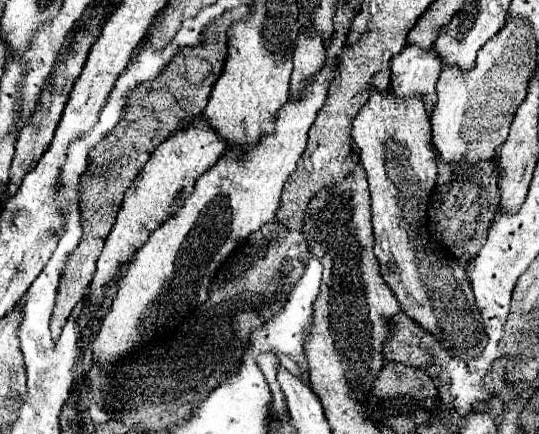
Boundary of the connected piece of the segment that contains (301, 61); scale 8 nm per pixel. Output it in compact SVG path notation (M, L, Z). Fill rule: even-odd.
M300 33L294 47L294 71L290 81L290 95L298 97L304 89L304 81L310 79L324 63L324 41L320 35Z

